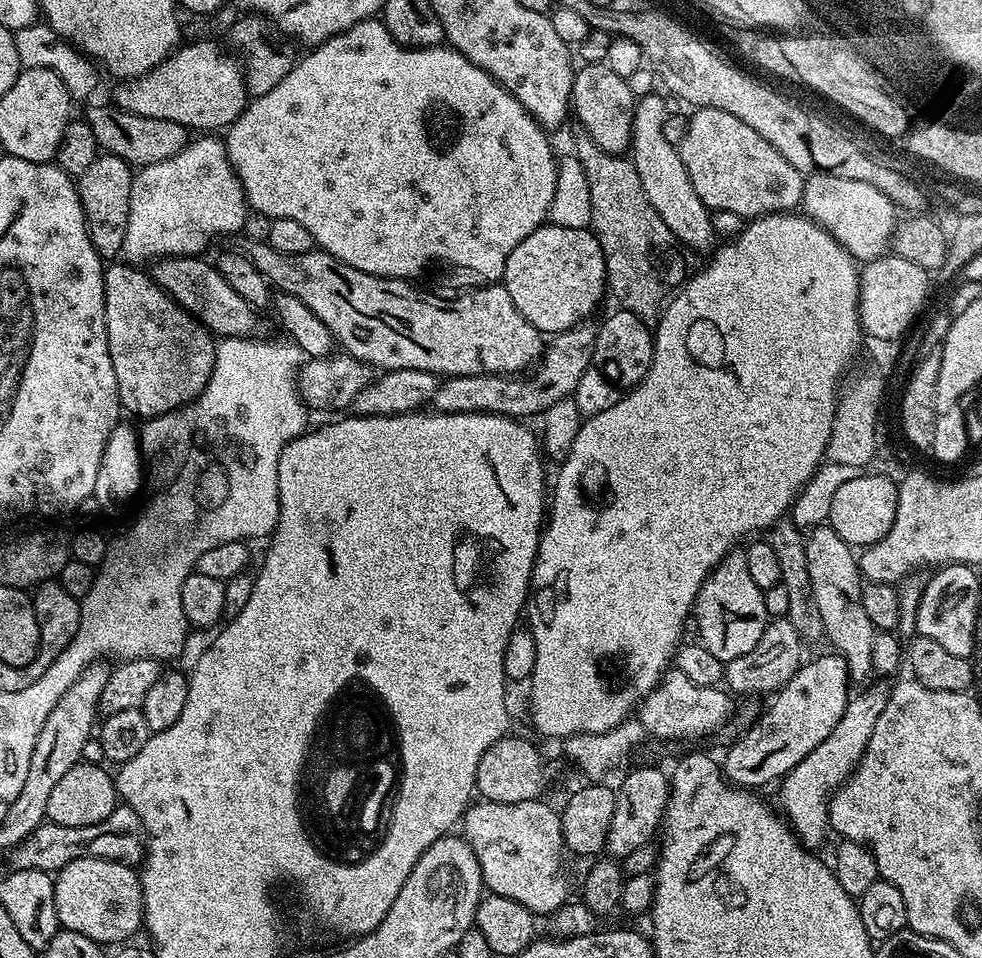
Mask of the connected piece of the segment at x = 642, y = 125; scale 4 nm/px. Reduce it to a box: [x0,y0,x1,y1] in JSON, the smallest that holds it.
[630,94,718,254]

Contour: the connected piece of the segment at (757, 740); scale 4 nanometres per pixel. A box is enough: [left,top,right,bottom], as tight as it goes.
[722,654,850,790]

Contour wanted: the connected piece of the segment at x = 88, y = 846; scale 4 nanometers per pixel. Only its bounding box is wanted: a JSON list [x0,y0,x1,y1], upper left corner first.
[11,803,146,874]

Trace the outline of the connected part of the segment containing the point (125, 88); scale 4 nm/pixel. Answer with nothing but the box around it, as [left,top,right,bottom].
[111,40,250,134]

